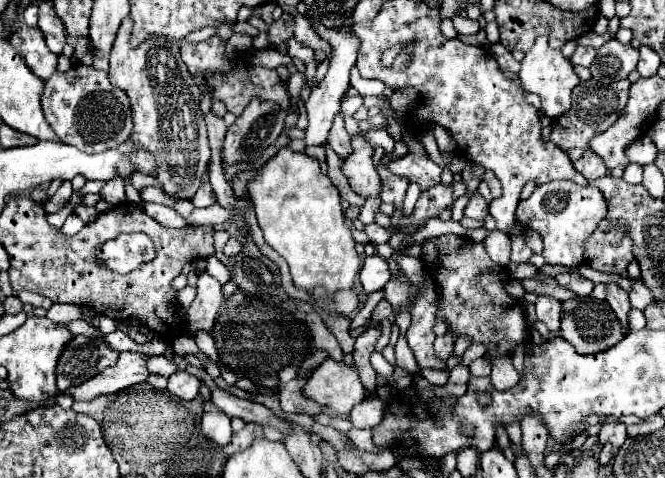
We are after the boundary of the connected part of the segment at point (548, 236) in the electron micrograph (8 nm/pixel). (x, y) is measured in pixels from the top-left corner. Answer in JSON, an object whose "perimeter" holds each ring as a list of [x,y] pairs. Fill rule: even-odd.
{"perimeter":[[[552,181],[552,183],[538,185],[536,191],[526,201],[520,201],[520,205],[516,209],[516,219],[524,225],[524,229],[532,229],[532,231],[542,235],[542,241],[544,241],[542,257],[544,257],[546,263],[574,267],[574,265],[582,263],[582,243],[584,243],[584,239],[598,227],[598,223],[602,219],[606,219],[606,213],[608,213],[608,205],[606,205],[606,199],[602,197],[600,189],[596,189],[592,185],[578,187],[572,181]]]}

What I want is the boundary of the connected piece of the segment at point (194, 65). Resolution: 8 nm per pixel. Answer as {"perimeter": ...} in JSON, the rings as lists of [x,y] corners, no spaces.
{"perimeter":[[[218,35],[210,37],[208,41],[202,41],[202,43],[182,41],[180,55],[182,55],[182,61],[188,65],[188,71],[194,77],[194,83],[200,87],[202,95],[206,91],[210,91],[210,97],[218,99],[218,101],[224,101],[226,109],[230,113],[234,113],[236,117],[242,115],[242,111],[246,109],[246,105],[254,97],[258,97],[260,101],[274,101],[282,109],[290,107],[286,81],[280,79],[278,71],[276,69],[266,69],[266,67],[260,67],[260,65],[250,65],[250,63],[244,63],[244,67],[234,67],[234,61],[226,55],[226,41],[220,39]]]}

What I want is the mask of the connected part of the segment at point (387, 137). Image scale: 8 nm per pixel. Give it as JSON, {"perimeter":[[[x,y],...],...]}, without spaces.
{"perimeter":[[[376,129],[376,131],[372,131],[372,133],[368,135],[368,139],[370,139],[374,145],[384,147],[384,153],[386,153],[386,155],[390,155],[390,153],[394,151],[396,141],[394,141],[394,137],[392,137],[386,129]]]}

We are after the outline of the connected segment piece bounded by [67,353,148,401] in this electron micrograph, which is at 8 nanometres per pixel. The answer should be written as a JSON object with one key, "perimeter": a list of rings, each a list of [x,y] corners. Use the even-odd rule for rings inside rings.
{"perimeter":[[[120,353],[116,365],[104,369],[82,385],[68,389],[67,393],[76,401],[92,401],[94,397],[100,397],[100,393],[118,393],[122,389],[128,389],[130,385],[144,383],[148,379],[144,359],[146,355],[142,353]]]}

